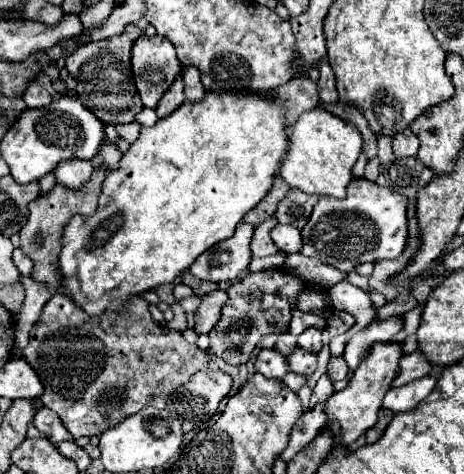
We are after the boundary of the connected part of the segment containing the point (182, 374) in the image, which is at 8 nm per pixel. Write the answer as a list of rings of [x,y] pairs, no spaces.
[[[55,293],[43,307],[41,317],[31,329],[31,341],[23,349],[25,361],[37,371],[45,393],[41,397],[43,405],[55,411],[69,433],[77,437],[101,435],[105,429],[119,425],[125,417],[139,413],[143,407],[167,407],[167,397],[197,371],[209,367],[209,353],[199,349],[197,343],[183,339],[181,331],[169,329],[153,321],[149,313],[149,303],[135,295],[125,305],[125,313],[103,313],[101,317],[89,317],[79,309],[69,297]]]

